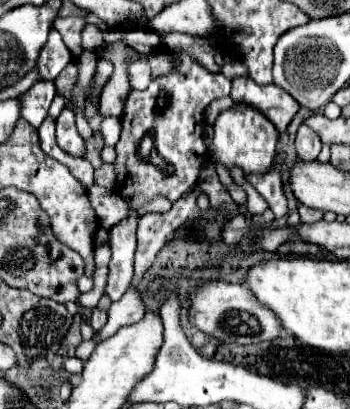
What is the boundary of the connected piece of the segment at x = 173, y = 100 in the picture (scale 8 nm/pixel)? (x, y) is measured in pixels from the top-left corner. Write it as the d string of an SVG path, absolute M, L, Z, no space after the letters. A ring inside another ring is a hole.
M186 52L171 53L180 61L178 70L154 78L142 92L130 92L122 116L122 136L116 144L118 158L114 162L118 184L116 190L132 210L144 206L156 194L176 202L198 182L200 168L208 164L208 148L204 142L204 110L214 98L230 94L230 80L226 76L210 74ZM144 136L152 136L154 152L160 164L144 160L138 154Z

